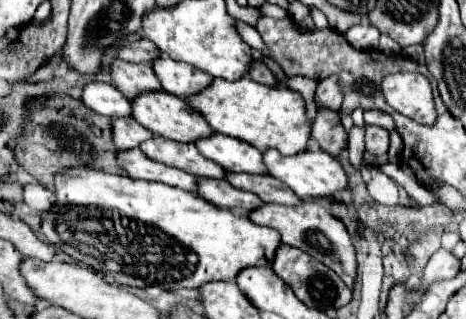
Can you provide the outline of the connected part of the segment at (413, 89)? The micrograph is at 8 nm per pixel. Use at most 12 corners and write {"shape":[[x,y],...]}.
{"shape":[[389,74],[385,102],[419,124],[435,124],[431,84],[423,74]]}

